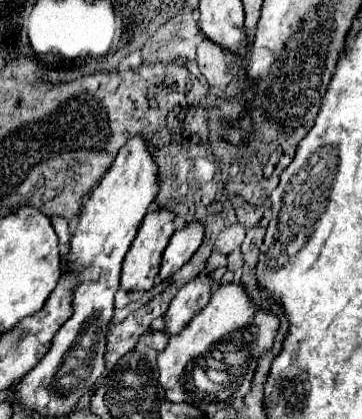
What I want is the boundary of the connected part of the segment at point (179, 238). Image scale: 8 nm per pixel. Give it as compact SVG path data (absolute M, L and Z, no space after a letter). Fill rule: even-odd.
M198 223L186 225L170 237L162 255L162 265L160 265L162 281L170 281L172 275L194 255L194 251L202 243L202 237L204 237L204 227Z

